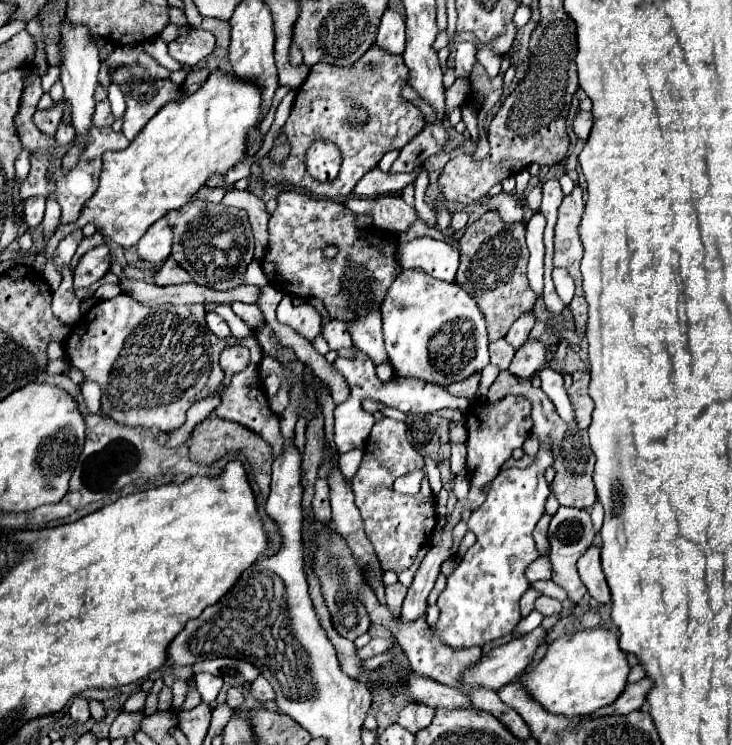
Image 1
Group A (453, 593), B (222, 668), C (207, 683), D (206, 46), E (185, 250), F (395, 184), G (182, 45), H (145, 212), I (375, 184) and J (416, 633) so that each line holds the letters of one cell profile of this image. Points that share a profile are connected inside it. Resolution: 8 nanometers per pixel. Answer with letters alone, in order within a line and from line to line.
A
B
C
D G
E
F I
H
J

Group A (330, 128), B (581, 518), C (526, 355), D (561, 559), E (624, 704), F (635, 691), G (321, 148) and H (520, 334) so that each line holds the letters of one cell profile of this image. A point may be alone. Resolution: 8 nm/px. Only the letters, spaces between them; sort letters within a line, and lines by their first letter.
A
B D
C
E F
G
H

